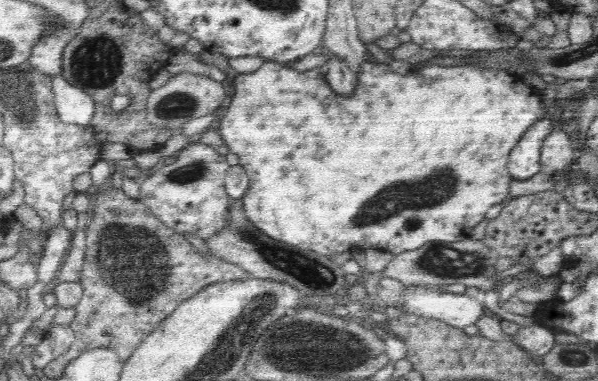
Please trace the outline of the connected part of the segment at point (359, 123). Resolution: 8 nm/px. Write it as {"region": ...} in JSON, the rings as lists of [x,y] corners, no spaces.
{"region":[[[265,61],[259,70],[233,78],[235,95],[232,99],[228,99],[226,111],[218,118],[221,125],[217,132],[227,144],[228,150],[237,154],[238,164],[241,166],[230,166],[224,174],[226,192],[232,200],[242,200],[247,219],[255,224],[259,232],[265,232],[265,235],[283,244],[305,247],[329,258],[342,252],[365,251],[367,248],[380,248],[395,256],[408,250],[421,248],[426,242],[457,242],[470,238],[471,231],[485,218],[491,206],[504,204],[509,200],[509,185],[512,179],[530,179],[531,176],[543,170],[540,163],[541,146],[547,136],[557,128],[557,122],[553,117],[545,118],[545,112],[540,107],[542,102],[533,94],[534,88],[529,88],[522,82],[523,76],[510,75],[506,70],[485,72],[483,69],[475,70],[475,67],[470,65],[453,67],[435,65],[399,75],[391,71],[386,64],[365,61],[358,74],[355,94],[351,98],[341,98],[333,94],[331,86],[327,86],[328,81],[323,74],[324,68],[297,72],[284,65]]]}

